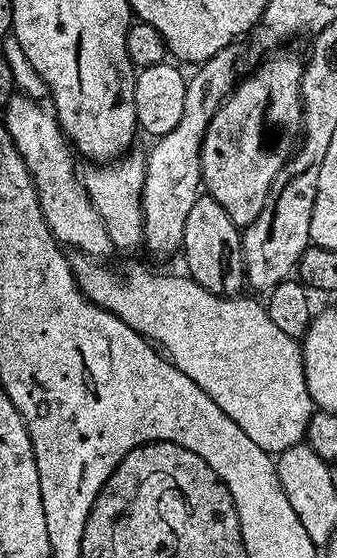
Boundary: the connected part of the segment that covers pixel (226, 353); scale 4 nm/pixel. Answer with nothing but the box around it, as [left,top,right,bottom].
[70,255,316,455]

